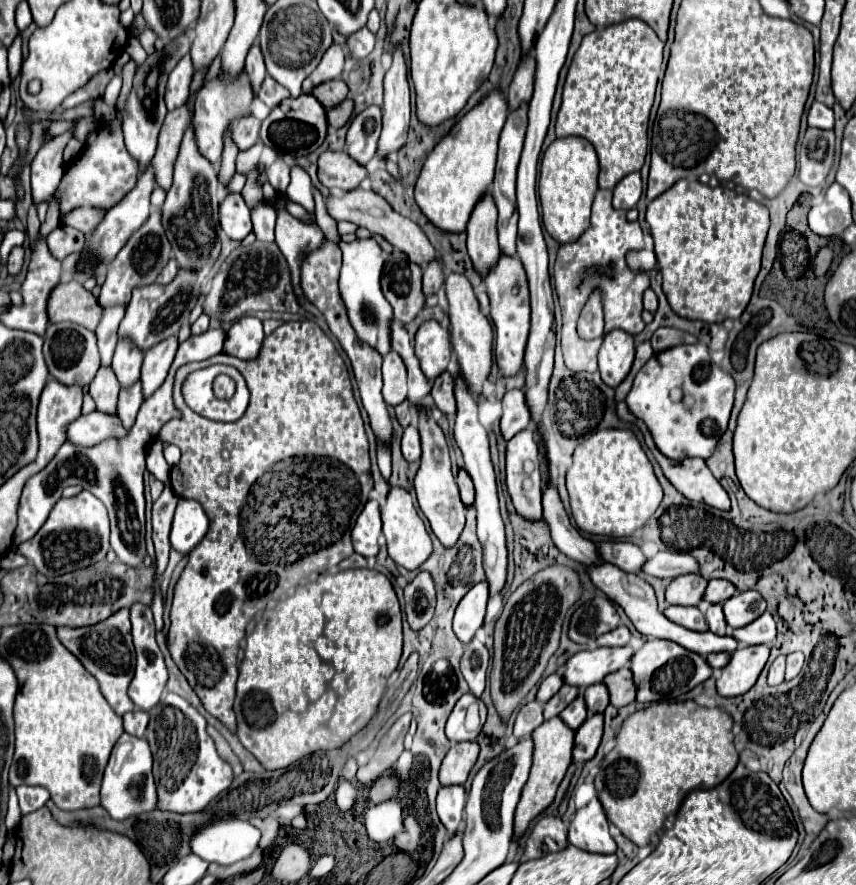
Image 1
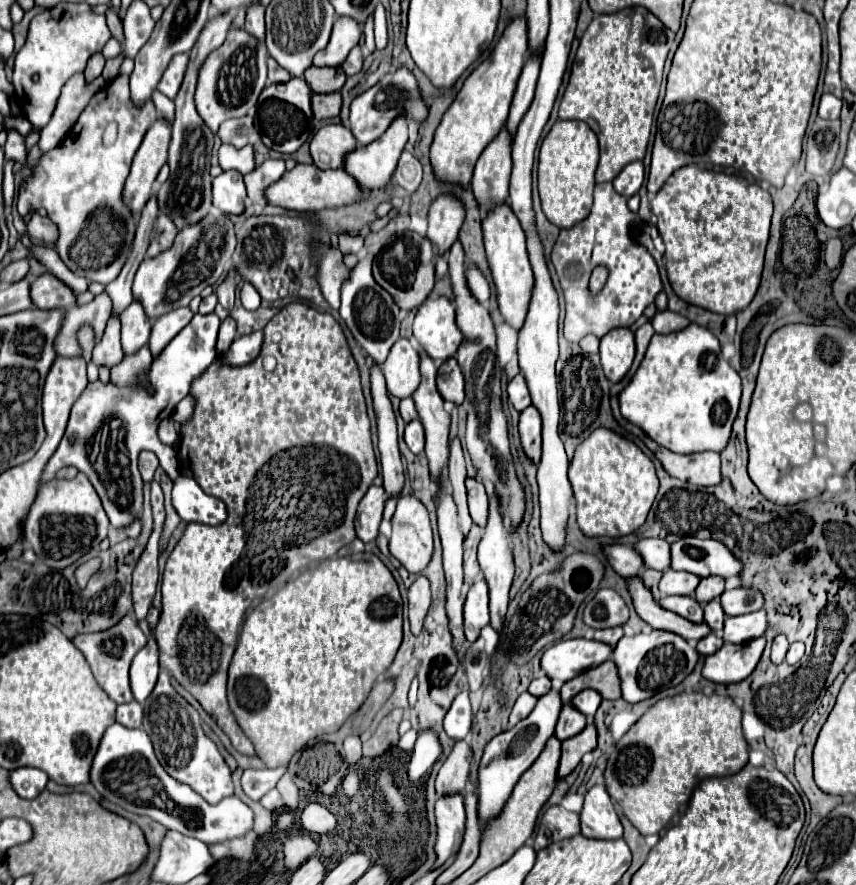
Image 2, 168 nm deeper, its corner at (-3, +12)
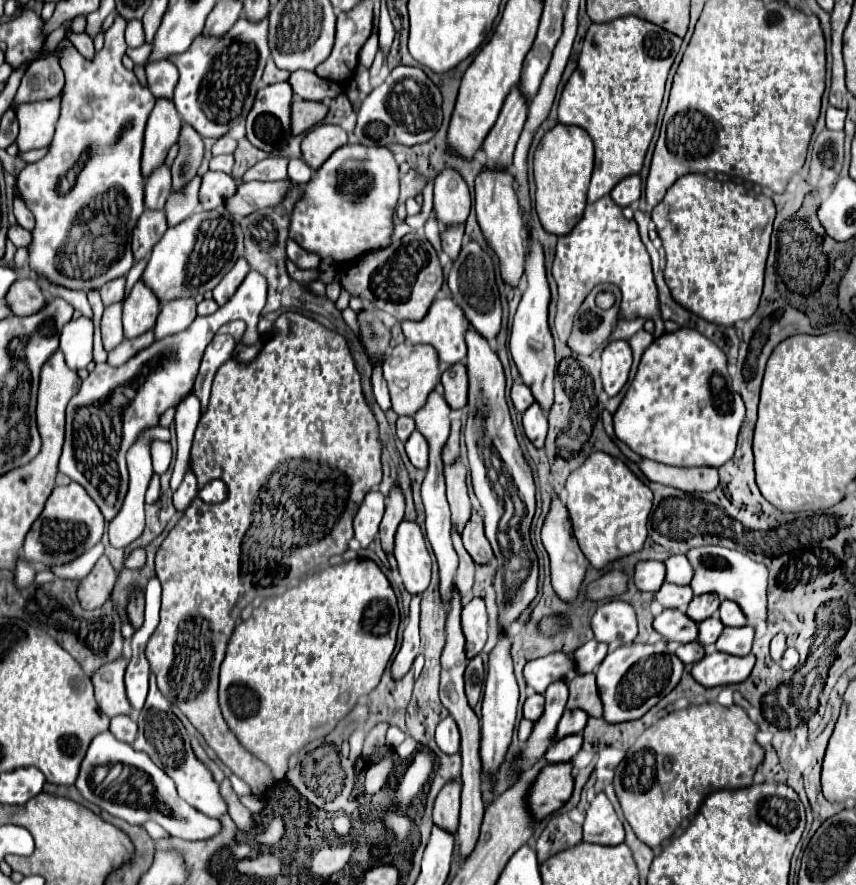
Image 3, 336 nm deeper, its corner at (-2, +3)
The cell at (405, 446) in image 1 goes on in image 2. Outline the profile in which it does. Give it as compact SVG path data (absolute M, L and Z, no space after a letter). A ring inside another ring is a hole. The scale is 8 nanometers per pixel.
M414 419L406 425L406 431L404 431L404 441L408 445L408 449L418 455L424 451L424 429L422 429L422 423L420 419Z

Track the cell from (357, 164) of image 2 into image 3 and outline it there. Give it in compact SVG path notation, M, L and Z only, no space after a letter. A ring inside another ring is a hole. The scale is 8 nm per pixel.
M363 144L341 146L305 184L303 198L293 206L289 238L295 240L303 250L315 252L319 258L333 258L337 264L349 264L363 258L369 252L379 252L391 246L393 234L393 214L399 200L399 166L391 150L363 150Z

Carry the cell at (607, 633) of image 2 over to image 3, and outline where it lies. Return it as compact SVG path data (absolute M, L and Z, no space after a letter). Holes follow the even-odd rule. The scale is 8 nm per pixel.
M585 642L581 648L577 648L573 652L573 662L575 662L575 670L577 674L587 674L587 672L595 672L599 662L605 658L607 654L607 646L601 642Z

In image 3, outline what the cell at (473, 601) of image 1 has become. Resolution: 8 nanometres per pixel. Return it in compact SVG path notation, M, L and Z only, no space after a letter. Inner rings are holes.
M473 598L461 612L461 628L465 634L465 654L471 660L487 642L487 610L483 598Z

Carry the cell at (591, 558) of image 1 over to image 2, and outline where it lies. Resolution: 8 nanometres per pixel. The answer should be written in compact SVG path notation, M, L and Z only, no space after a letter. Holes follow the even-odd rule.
M602 545L602 555L618 575L640 575L642 559L630 545Z

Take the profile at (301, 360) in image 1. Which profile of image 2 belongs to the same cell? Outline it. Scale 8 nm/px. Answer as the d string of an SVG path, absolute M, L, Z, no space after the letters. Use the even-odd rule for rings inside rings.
M288 303L286 307L282 307L272 317L272 321L264 327L262 349L254 361L236 367L236 365L226 365L226 363L222 363L220 357L216 357L214 363L200 377L194 379L194 383L190 387L190 395L194 397L196 405L194 405L192 417L180 427L180 447L178 447L180 469L186 469L184 473L194 477L196 483L208 495L218 497L220 501L226 503L228 519L220 525L214 525L214 527L210 527L210 525L188 525L184 535L180 537L178 545L174 547L174 551L170 553L170 557L166 561L166 569L162 575L162 613L160 613L160 623L156 629L156 641L160 647L160 665L164 669L168 669L178 679L178 683L184 689L188 689L200 701L204 711L216 719L220 729L230 737L232 745L240 753L254 755L254 747L252 747L250 739L242 733L240 725L236 723L236 717L230 711L228 699L226 699L228 665L232 661L232 655L234 655L234 649L238 643L238 621L242 623L244 613L250 607L250 603L254 601L254 597L264 597L268 593L268 589L270 587L274 589L280 579L284 585L288 581L288 577L292 577L302 567L308 567L312 561L324 561L324 559L334 557L338 553L338 549L346 547L348 543L352 543L356 539L356 531L354 531L356 507L362 501L362 497L366 495L374 477L378 475L378 465L376 465L372 439L370 439L370 421L366 415L366 403L364 403L364 395L362 395L362 387L360 387L360 373L358 373L356 361L348 349L346 337L330 313L320 313L320 311L316 311L304 303ZM268 355L272 355L276 359L276 367L272 371L266 371L262 365L264 357L268 357ZM182 629L184 629L184 653L180 653L180 643L178 643Z

